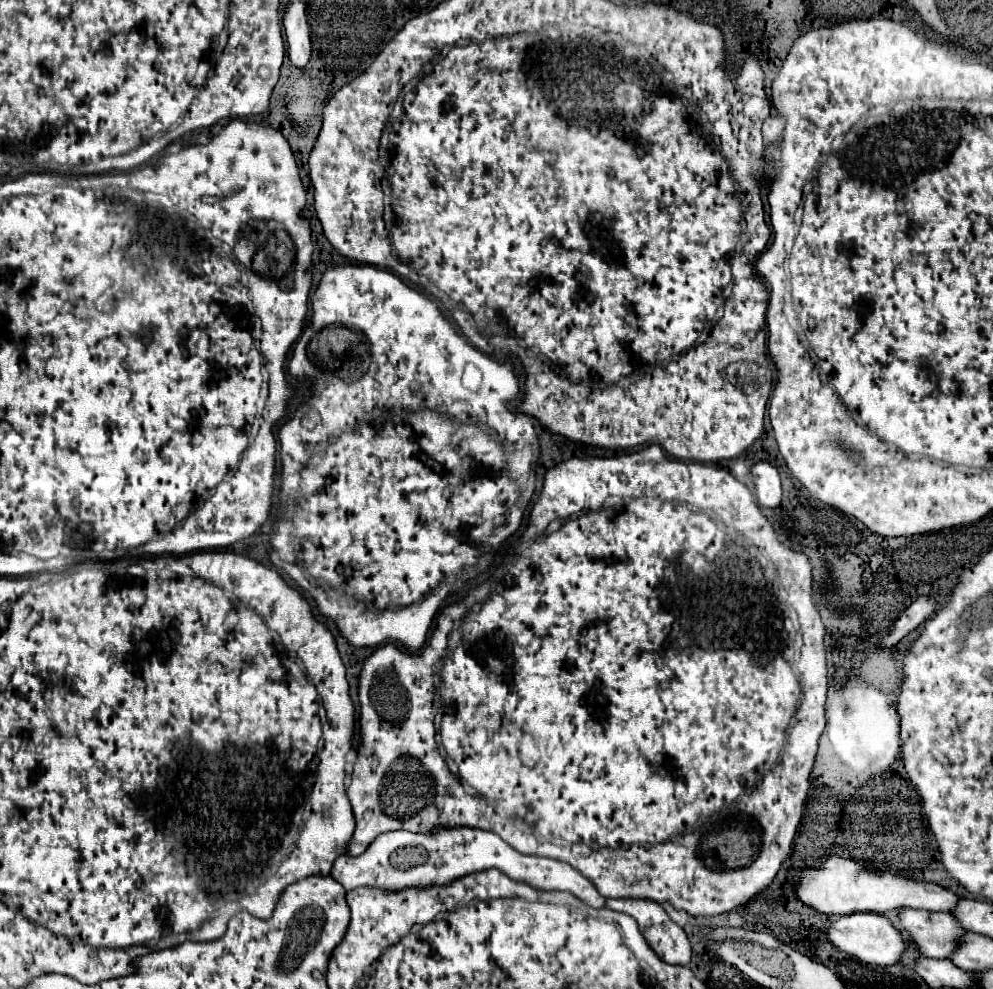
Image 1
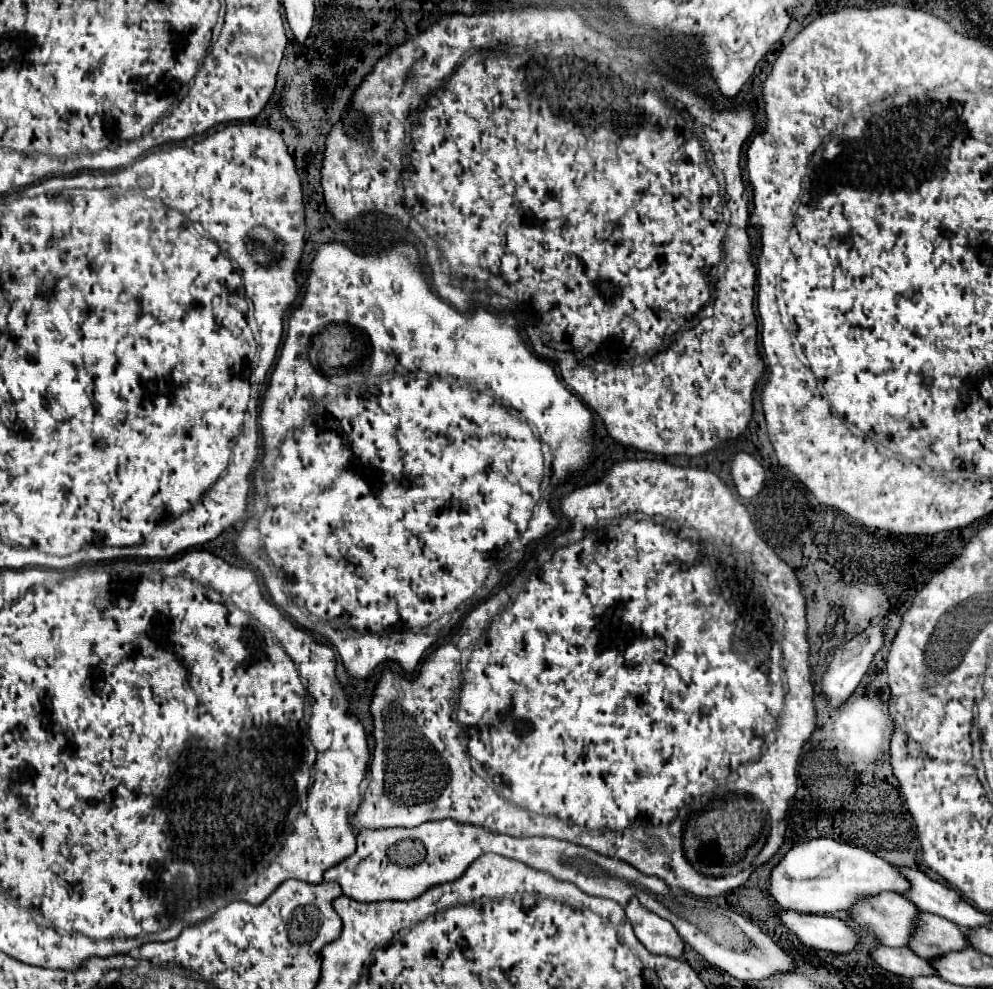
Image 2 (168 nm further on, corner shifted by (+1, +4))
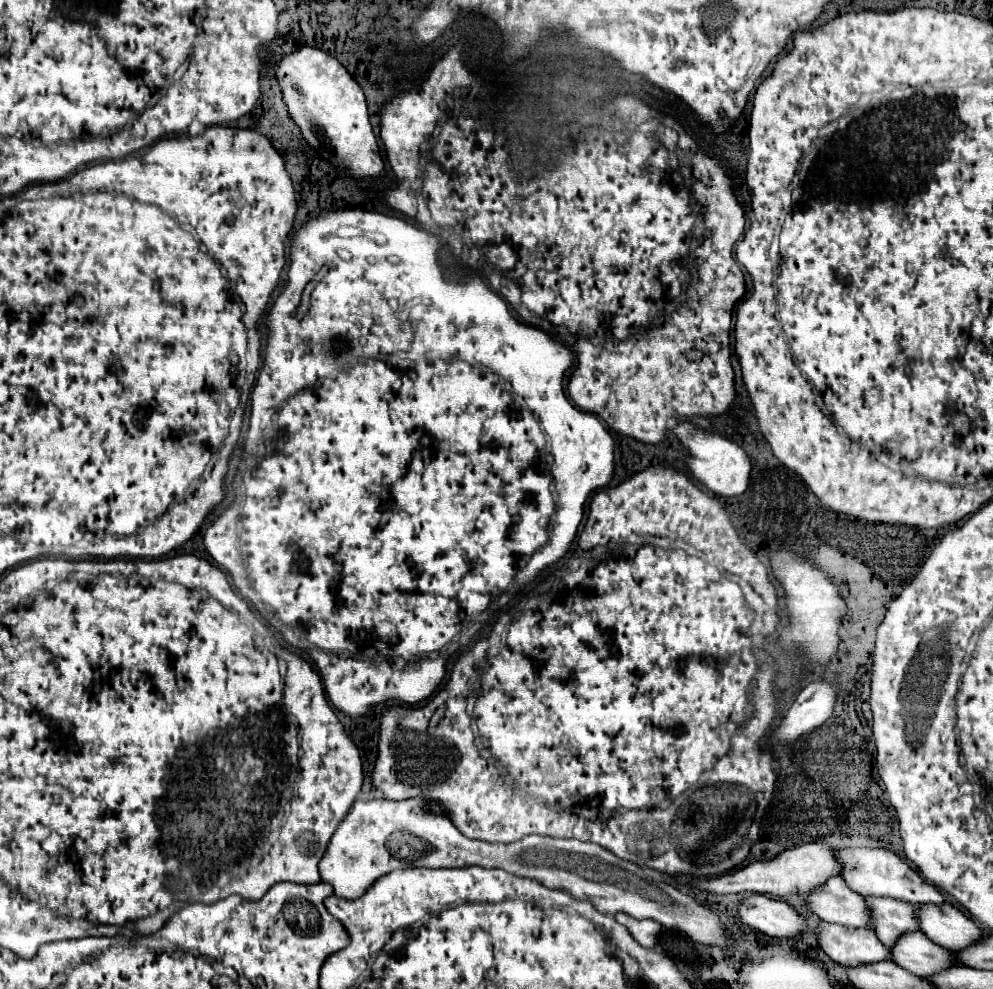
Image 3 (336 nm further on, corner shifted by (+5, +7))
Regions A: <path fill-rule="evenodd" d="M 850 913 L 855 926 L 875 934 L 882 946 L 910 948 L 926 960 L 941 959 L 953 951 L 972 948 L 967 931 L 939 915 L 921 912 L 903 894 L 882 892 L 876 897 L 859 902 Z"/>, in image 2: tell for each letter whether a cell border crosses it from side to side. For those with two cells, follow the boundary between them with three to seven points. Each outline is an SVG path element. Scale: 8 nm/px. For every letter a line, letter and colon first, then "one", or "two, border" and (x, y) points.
A: two, border (921, 912), (917, 919), (917, 926), (909, 941), (909, 947)

